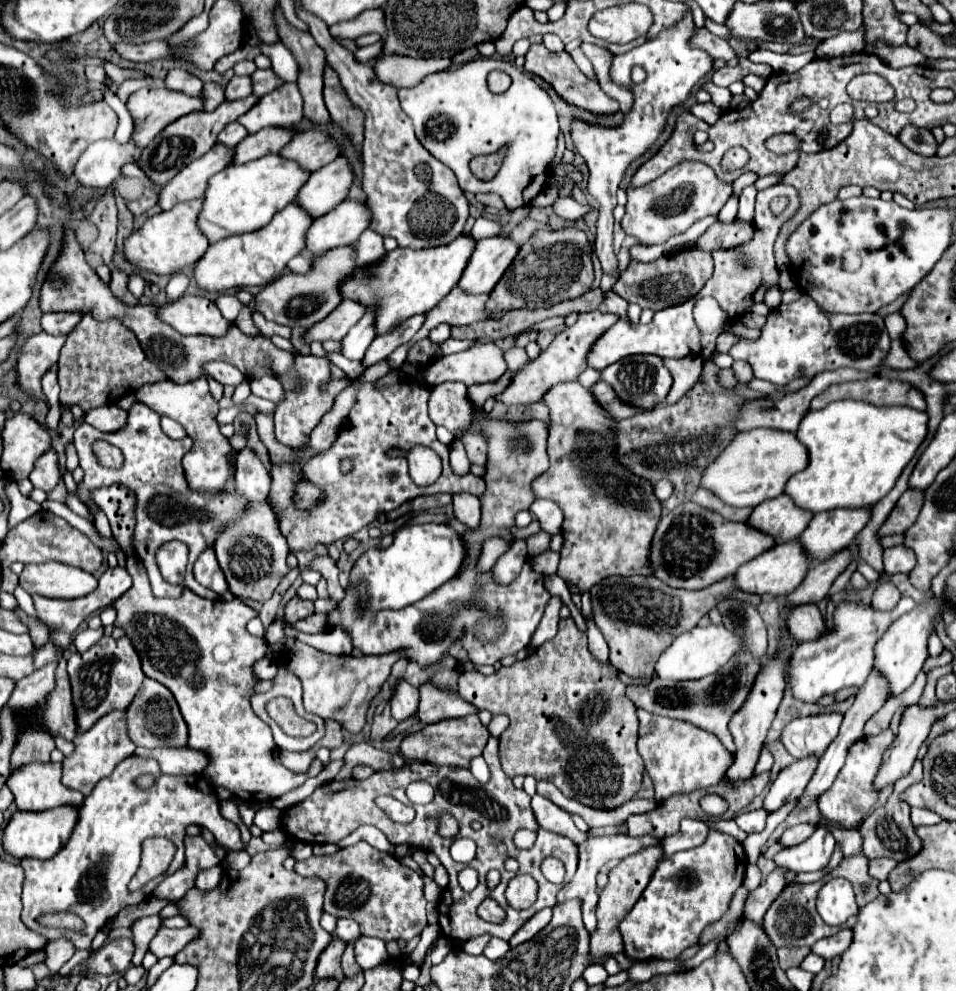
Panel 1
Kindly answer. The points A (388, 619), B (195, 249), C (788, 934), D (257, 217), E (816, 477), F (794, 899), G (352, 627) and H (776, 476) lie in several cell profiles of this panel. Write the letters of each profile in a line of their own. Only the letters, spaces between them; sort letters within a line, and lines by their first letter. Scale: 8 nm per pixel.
A G
B
C F
D
E
H

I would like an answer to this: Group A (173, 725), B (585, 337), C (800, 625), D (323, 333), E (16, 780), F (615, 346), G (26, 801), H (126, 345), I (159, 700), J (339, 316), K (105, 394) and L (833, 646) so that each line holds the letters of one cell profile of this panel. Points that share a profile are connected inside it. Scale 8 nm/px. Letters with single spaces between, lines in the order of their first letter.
A I
B
C
D J
E G
F
H K
L

